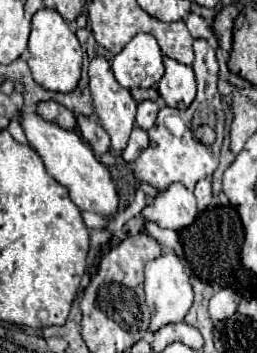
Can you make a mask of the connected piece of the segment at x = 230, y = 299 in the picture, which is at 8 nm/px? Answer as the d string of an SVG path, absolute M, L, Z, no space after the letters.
M221 289L219 293L215 293L209 301L209 315L213 321L223 321L231 315L235 315L237 305L241 301L241 295L237 295L233 289Z

